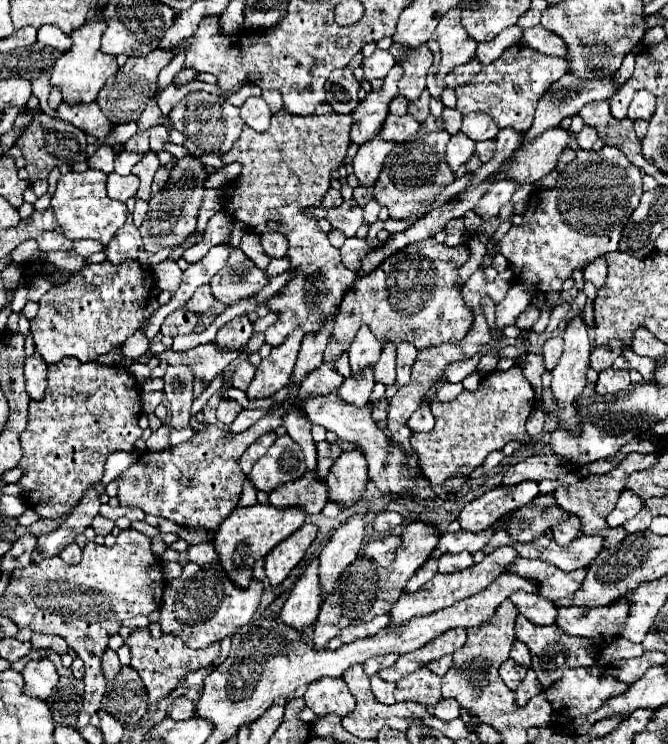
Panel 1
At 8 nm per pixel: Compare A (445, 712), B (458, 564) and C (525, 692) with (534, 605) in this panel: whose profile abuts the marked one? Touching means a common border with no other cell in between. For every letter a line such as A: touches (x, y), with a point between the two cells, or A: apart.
A: apart
B: apart
C: apart

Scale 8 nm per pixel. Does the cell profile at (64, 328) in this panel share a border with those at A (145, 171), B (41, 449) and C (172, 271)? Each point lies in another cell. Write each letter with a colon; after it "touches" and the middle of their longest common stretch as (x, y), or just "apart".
A: apart
B: touches (73, 357)
C: touches (154, 279)

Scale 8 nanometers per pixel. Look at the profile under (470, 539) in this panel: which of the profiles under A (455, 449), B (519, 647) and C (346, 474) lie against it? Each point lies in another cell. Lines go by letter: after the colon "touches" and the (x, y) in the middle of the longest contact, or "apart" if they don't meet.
A: apart
B: apart
C: apart

